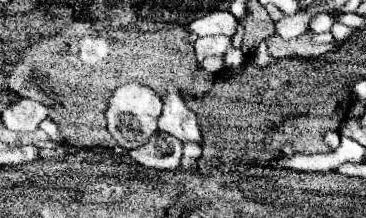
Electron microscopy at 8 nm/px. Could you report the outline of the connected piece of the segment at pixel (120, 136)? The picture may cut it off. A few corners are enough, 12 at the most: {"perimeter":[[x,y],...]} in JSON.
{"perimeter":[[122,82],[110,92],[108,130],[126,150],[158,132],[162,98]]}

